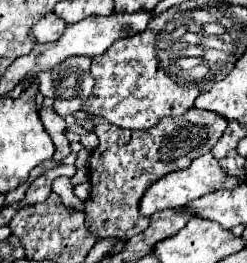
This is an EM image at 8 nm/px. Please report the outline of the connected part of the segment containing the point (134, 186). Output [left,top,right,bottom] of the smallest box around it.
[84,108,228,240]

